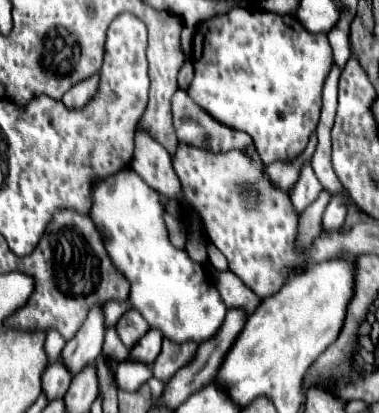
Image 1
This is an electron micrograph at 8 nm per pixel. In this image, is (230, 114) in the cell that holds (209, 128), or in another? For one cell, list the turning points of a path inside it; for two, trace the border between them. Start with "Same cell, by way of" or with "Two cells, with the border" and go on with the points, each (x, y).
Two cells, with the border (187, 90), (192, 101), (197, 103), (214, 119), (226, 124), (228, 127), (248, 133), (254, 140), (256, 149), (262, 158), (263, 166)

